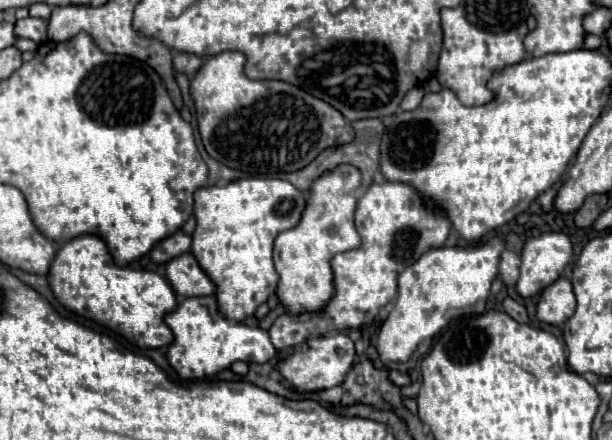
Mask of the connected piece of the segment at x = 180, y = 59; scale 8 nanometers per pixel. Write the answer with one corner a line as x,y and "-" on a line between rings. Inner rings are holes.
176,53
174,55
176,71
186,73
188,77
194,77
194,73
200,69
200,65
202,65
202,59
196,55
190,55
190,53

